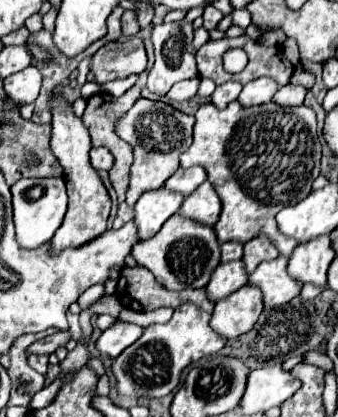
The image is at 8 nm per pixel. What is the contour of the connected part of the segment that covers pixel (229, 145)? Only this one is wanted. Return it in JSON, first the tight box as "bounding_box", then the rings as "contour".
{"bounding_box":[180,101,322,256],"contour":[[[232,101],[224,109],[218,109],[214,103],[200,105],[194,123],[194,143],[188,151],[180,155],[180,165],[202,165],[208,171],[208,179],[222,199],[222,215],[220,221],[214,225],[220,243],[246,243],[258,233],[266,233],[274,241],[280,254],[290,256],[298,241],[280,233],[274,215],[286,205],[302,201],[310,193],[314,179],[320,175],[320,157],[322,145],[316,135],[316,113],[310,107],[282,107],[274,101],[256,107],[242,107],[238,101]]]}

